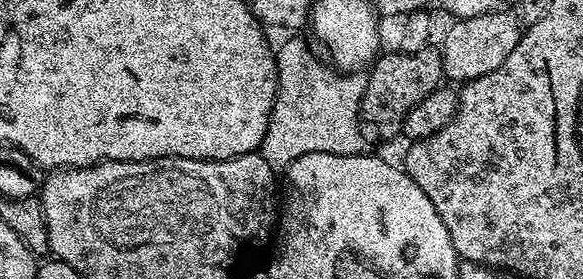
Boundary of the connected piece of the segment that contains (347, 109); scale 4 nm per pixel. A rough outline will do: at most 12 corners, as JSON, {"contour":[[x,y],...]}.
{"contour":[[299,37],[277,47],[261,153],[364,150],[364,76],[322,63]]}

